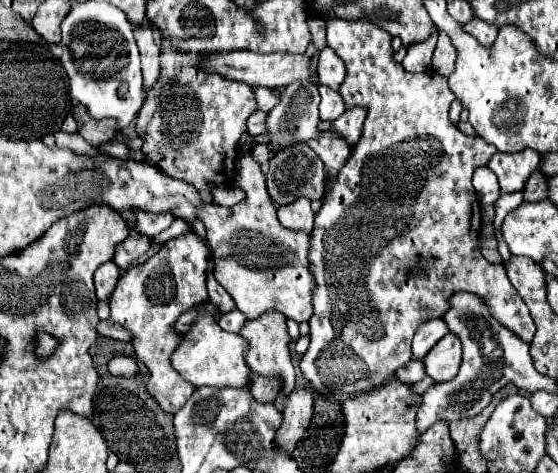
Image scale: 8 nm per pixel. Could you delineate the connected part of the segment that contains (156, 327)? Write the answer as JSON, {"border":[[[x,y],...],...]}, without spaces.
{"border":[[[188,230],[186,234],[180,234],[162,244],[160,252],[154,254],[150,260],[120,276],[110,296],[110,322],[116,322],[132,332],[135,357],[142,360],[150,370],[148,390],[168,414],[180,410],[180,406],[184,406],[184,402],[188,400],[188,394],[192,394],[194,390],[170,366],[172,348],[176,348],[182,338],[180,334],[172,334],[172,322],[176,322],[182,312],[208,300],[208,258],[210,250],[206,242],[198,238],[194,230]]]}

